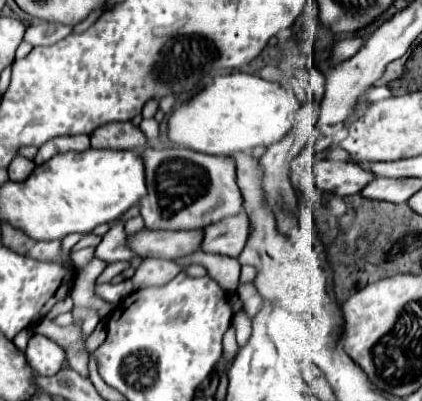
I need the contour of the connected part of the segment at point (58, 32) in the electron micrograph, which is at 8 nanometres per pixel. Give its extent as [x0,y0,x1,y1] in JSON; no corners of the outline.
[25,22,73,46]

